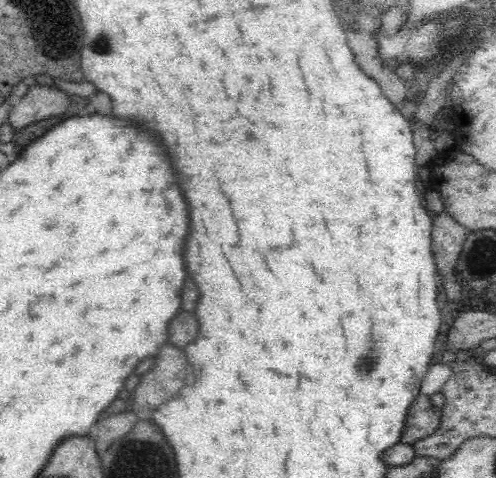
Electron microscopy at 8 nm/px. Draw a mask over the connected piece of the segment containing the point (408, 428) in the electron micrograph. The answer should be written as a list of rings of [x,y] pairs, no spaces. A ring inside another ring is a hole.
[[[420,393],[407,412],[400,442],[410,445],[428,438],[438,430],[440,423],[441,409],[432,404],[430,396]]]

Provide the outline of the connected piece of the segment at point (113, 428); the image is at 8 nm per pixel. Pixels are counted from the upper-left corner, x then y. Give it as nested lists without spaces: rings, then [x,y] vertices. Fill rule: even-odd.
[[[132,412],[116,414],[110,418],[103,415],[93,426],[90,426],[87,436],[94,439],[97,453],[101,457],[112,446],[112,442],[128,434],[137,422],[138,418]]]

